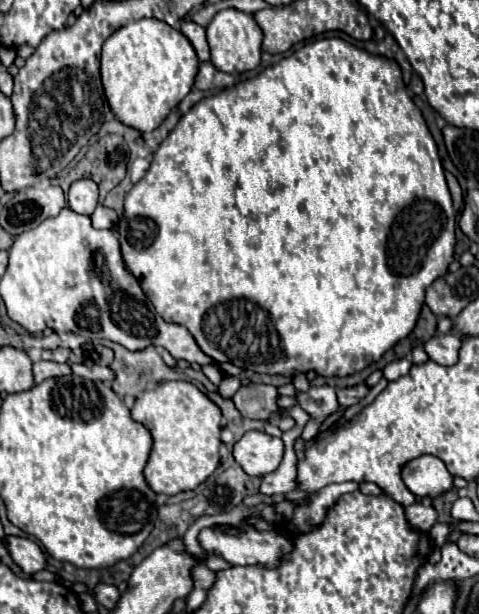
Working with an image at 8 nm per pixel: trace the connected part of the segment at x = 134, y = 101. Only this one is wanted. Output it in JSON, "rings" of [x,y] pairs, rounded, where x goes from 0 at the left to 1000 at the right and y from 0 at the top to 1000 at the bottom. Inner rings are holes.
{"rings":[[[299,29],[232,55],[211,81],[211,127],[236,186],[290,215],[319,215],[395,153],[415,98],[399,68],[353,39]]]}

